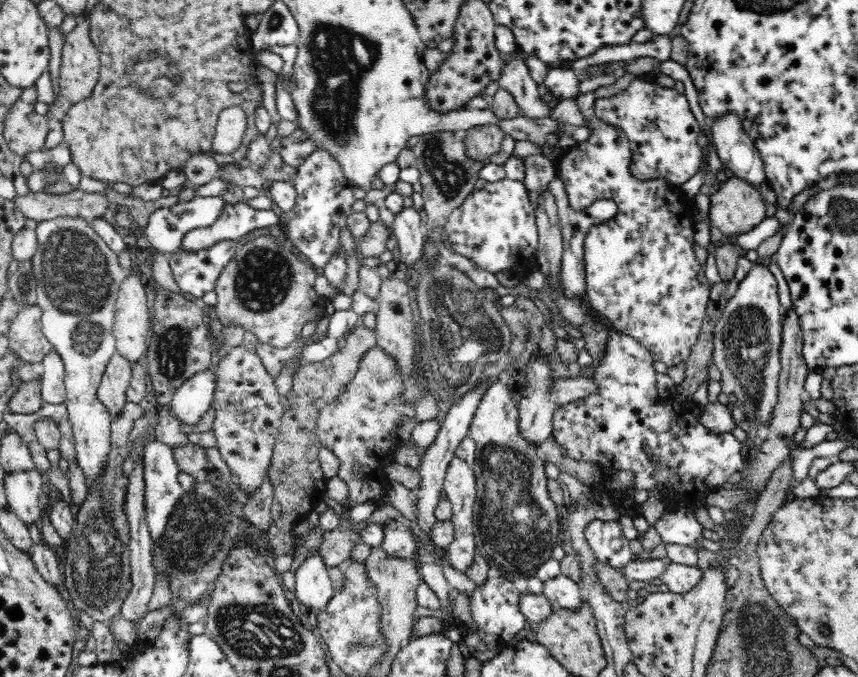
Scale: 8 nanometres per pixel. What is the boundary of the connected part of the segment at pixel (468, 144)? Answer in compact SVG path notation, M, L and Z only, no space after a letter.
M478 124L466 131L463 140L465 151L474 160L486 160L488 156L500 153L500 144L504 140L505 132L498 125Z

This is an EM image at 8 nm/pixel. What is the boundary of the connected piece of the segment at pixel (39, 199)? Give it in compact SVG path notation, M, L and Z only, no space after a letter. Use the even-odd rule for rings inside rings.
M79 188L63 194L30 191L24 196L16 195L12 200L26 218L38 223L58 216L79 216L93 222L95 218L104 216L112 203L105 191L86 192Z

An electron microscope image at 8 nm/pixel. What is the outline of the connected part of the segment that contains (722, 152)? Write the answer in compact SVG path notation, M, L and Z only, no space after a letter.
M728 113L716 117L711 125L713 134L713 143L717 149L717 154L728 170L732 170L733 176L748 182L753 187L759 187L766 181L765 168L760 153L754 147L754 142L748 133L742 129L742 121L738 119L736 113Z

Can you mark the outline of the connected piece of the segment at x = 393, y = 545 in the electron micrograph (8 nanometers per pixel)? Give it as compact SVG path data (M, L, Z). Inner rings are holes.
M387 518L382 523L382 531L384 531L384 538L382 538L380 548L388 556L415 558L415 562L418 562L415 539L409 535L407 526L402 525L396 519Z

